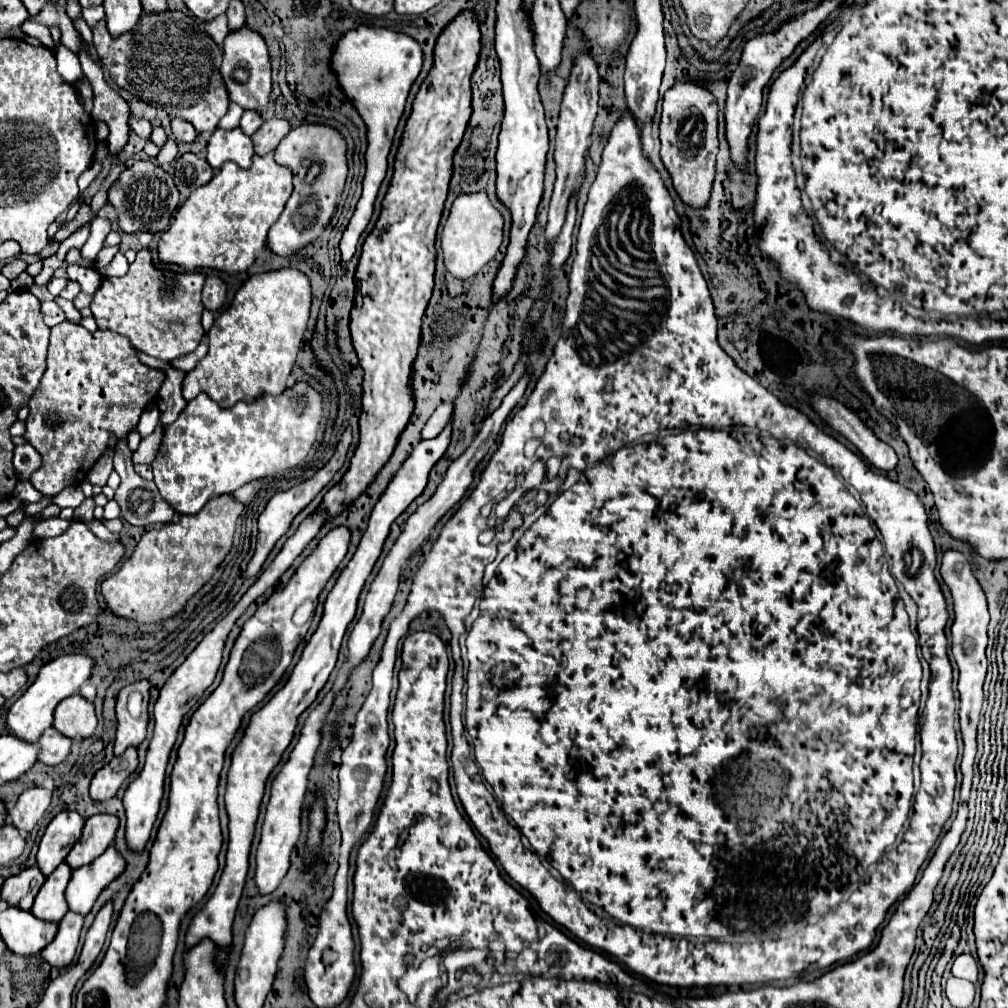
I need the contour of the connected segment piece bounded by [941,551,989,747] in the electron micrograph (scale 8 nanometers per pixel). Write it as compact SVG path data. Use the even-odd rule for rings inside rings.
M947 551L941 563L941 577L951 589L955 601L955 623L951 627L953 635L953 657L959 667L959 721L961 721L961 737L965 747L977 747L977 729L967 729L965 719L979 719L981 717L981 703L983 703L983 679L987 671L987 625L989 625L989 611L987 601L981 585L971 573L969 561L959 551Z

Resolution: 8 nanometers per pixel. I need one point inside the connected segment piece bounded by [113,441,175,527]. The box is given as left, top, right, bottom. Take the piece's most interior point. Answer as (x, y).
(140, 502)

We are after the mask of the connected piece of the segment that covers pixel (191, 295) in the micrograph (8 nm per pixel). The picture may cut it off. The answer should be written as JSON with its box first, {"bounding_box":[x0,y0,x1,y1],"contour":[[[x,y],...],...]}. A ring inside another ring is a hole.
{"bounding_box":[91,249,205,361],"contour":[[[141,249],[123,277],[105,277],[93,295],[91,311],[99,329],[109,329],[129,337],[143,353],[161,361],[173,361],[197,349],[205,335],[201,327],[203,273],[173,273],[155,269],[149,249]]]}

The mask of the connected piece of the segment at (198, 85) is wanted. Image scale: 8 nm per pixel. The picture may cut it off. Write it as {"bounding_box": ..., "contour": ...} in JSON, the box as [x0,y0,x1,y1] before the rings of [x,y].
{"bounding_box":[93,11,229,133],"contour":[[[165,11],[161,15],[141,15],[141,23],[133,35],[121,35],[121,39],[113,39],[109,31],[105,31],[105,19],[99,21],[93,29],[93,41],[101,63],[109,69],[111,79],[121,87],[139,97],[141,101],[165,109],[171,117],[183,117],[193,123],[197,133],[213,133],[217,129],[219,119],[227,113],[229,95],[225,91],[225,83],[219,75],[221,67],[221,49],[203,35],[193,17],[187,17],[179,11]]]}

